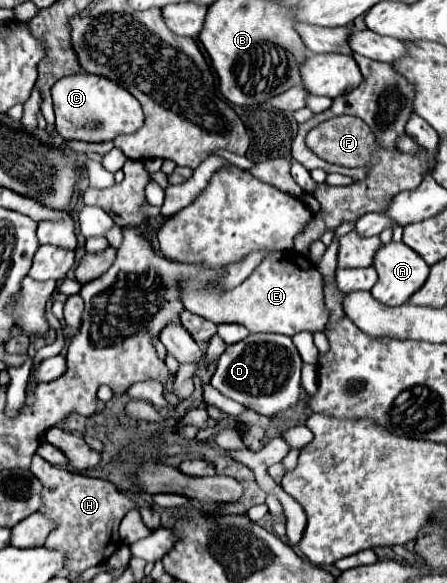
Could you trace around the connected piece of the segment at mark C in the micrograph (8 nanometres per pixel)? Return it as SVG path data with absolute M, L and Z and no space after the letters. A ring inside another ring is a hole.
M77 73L59 79L51 87L53 107L55 107L55 127L63 139L75 141L113 141L119 135L133 133L143 125L143 111L139 101L115 81L99 75Z

